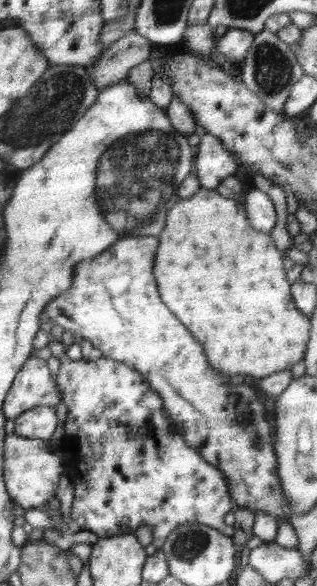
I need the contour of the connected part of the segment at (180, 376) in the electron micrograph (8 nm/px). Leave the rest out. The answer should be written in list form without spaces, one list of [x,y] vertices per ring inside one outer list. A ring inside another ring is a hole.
[[[156,236],[120,237],[94,260],[84,260],[82,264],[76,264],[72,285],[66,293],[54,297],[45,311],[64,330],[89,340],[104,357],[126,363],[142,375],[146,384],[150,384],[150,388],[154,388],[154,392],[158,392],[158,396],[162,398],[164,413],[174,422],[174,426],[178,428],[176,432],[182,436],[184,442],[193,450],[198,450],[206,462],[224,474],[234,509],[248,508],[253,513],[270,514],[277,521],[278,518],[289,521],[292,509],[278,477],[274,449],[276,437],[266,421],[267,410],[260,397],[261,393],[258,394],[252,384],[228,385],[227,376],[208,364],[202,343],[180,324],[180,320],[162,302],[152,276],[156,246]]]

